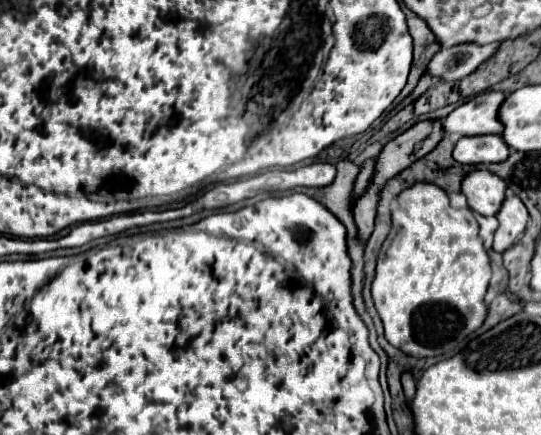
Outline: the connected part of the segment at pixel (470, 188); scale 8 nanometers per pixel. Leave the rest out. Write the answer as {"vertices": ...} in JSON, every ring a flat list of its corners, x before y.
{"vertices":[[474,169,464,177,462,193,466,193,472,211,480,215,496,215,504,201,506,181,486,169]]}

